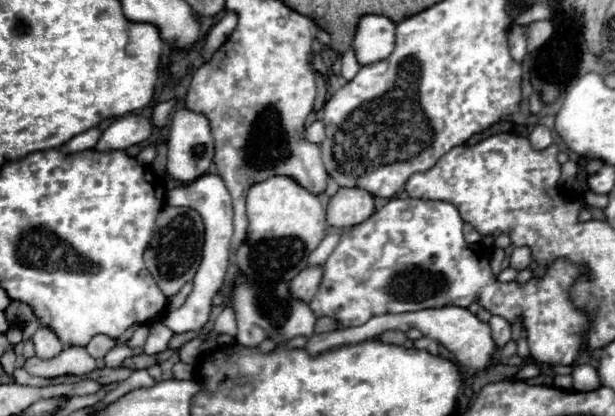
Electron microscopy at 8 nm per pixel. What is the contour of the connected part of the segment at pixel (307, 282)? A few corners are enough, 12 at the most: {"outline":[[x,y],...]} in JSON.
{"outline":[[305,267],[291,281],[291,295],[311,301],[319,289],[323,267]]}

